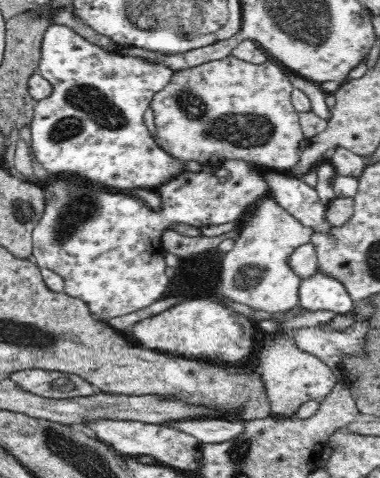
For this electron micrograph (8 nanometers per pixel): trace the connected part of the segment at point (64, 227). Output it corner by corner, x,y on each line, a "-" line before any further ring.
55,175
41,183
40,187
46,203
42,217
32,230
32,258
41,269
63,277
65,293
85,301
91,314
103,322
147,308
165,296
171,280
167,277
166,250
161,242
162,234
169,226
163,216
131,193
109,190
75,175

